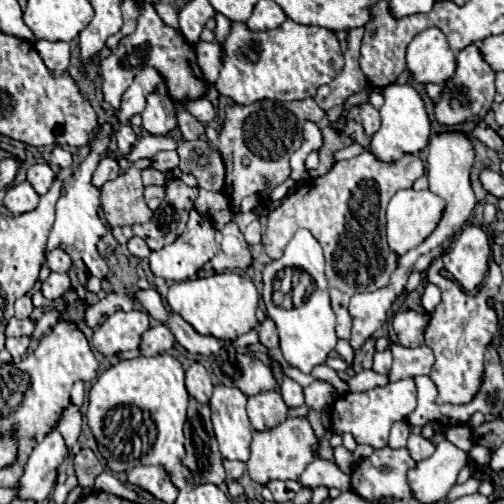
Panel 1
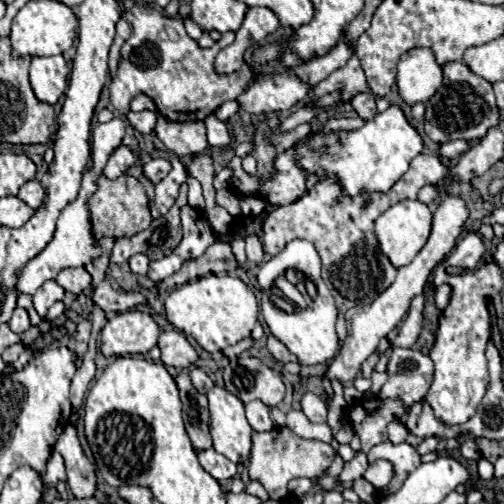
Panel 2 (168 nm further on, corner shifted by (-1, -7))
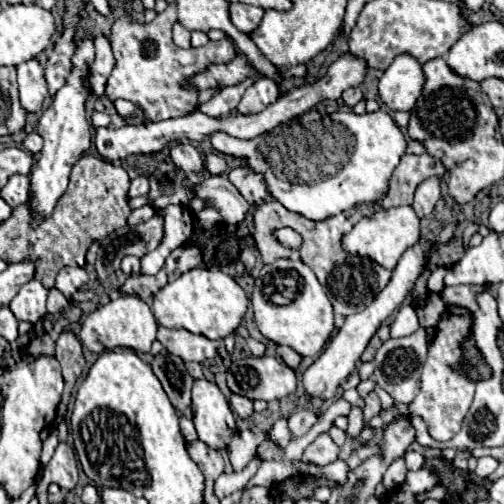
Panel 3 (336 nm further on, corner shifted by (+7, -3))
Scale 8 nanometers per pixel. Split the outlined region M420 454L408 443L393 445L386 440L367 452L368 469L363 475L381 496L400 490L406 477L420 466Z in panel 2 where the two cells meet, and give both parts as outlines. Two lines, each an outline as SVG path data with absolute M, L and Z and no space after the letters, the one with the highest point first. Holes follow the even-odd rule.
M386 440L385 443L372 447L367 452L369 465L379 460L385 460L393 467L392 479L386 487L379 489L381 496L392 495L400 490L400 486L404 484L408 474L420 466L420 459L420 454L418 454L416 448L406 442L393 445L391 441Z
M379 460L376 463L369 465L363 475L376 490L382 489L388 485L393 476L393 467L388 461Z

